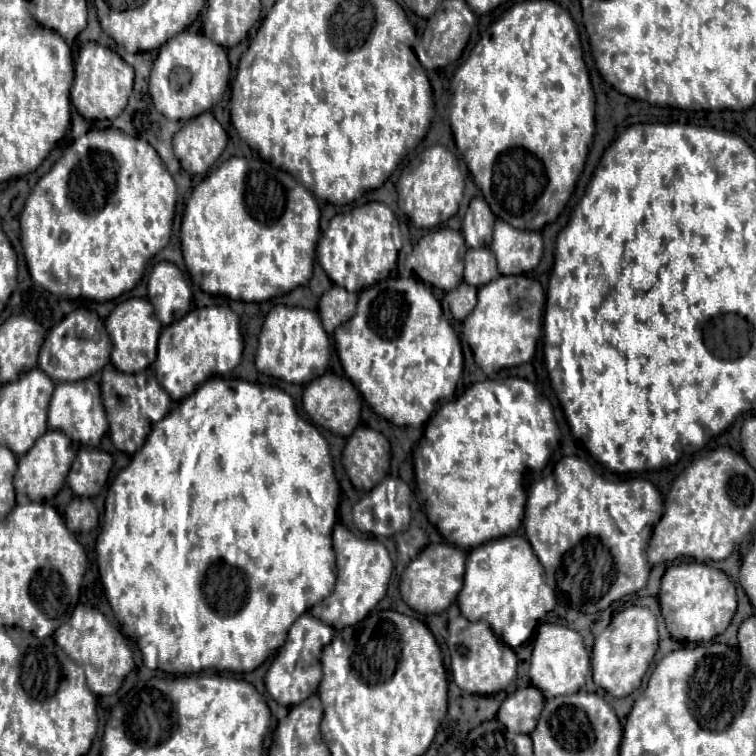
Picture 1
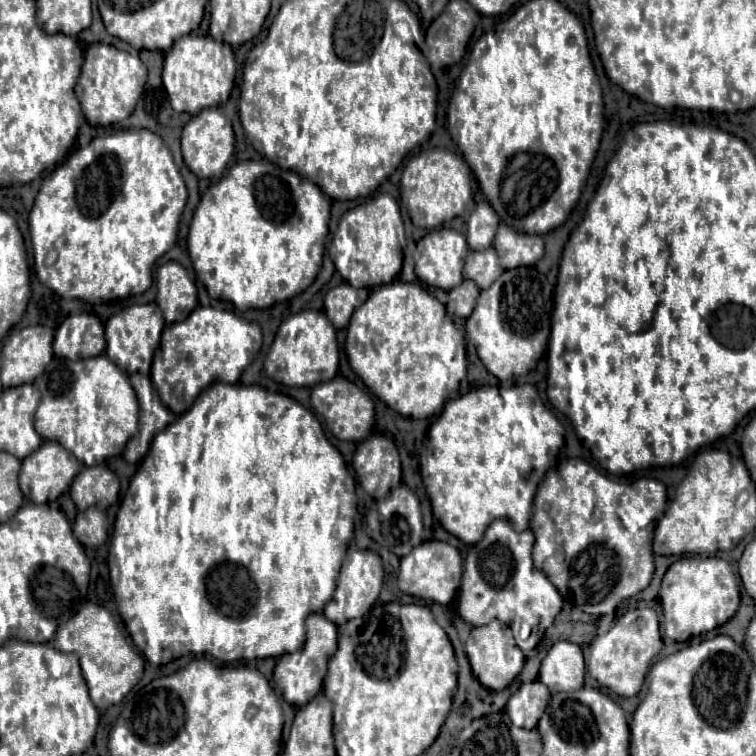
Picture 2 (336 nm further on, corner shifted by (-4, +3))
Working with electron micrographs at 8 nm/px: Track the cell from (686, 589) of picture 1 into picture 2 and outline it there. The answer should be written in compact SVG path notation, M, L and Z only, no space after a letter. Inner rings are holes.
M682 558L664 574L660 588L660 604L664 610L664 630L676 642L690 636L710 632L728 622L740 606L740 588L732 566L720 558Z

